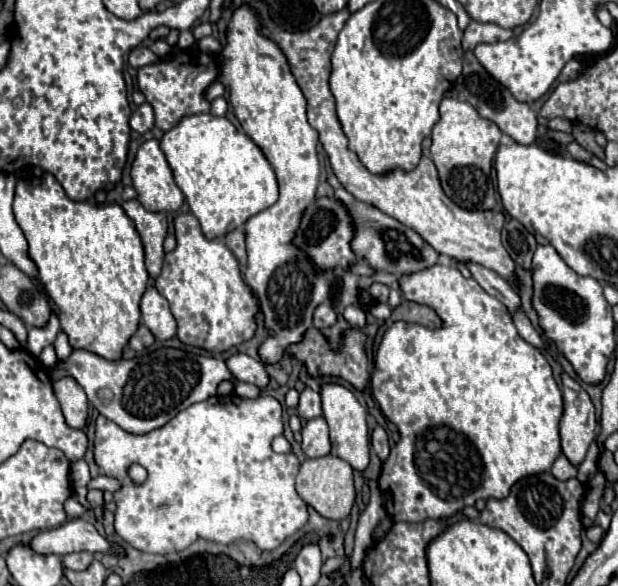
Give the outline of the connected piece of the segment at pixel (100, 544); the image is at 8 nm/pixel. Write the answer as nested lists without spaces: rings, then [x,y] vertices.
[[[76,518],[70,520],[58,528],[52,530],[44,530],[38,532],[30,544],[28,544],[36,554],[56,554],[56,556],[64,556],[70,552],[110,552],[112,544],[102,538],[94,524]]]

